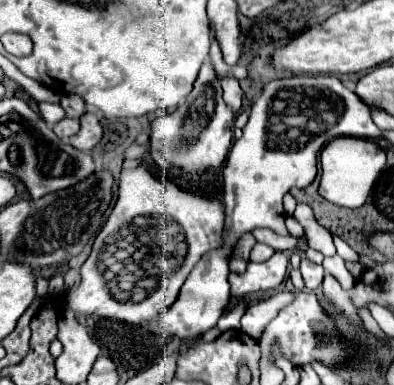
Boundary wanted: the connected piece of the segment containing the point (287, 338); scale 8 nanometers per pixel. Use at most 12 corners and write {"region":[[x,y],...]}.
{"region":[[312,291],[296,293],[258,341],[270,357],[274,341],[298,367],[346,363]]}

